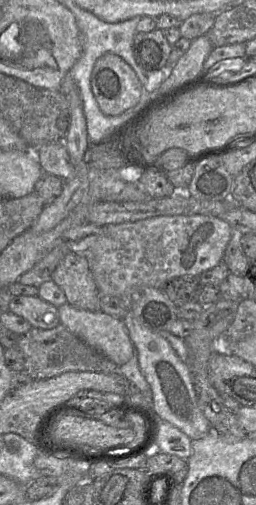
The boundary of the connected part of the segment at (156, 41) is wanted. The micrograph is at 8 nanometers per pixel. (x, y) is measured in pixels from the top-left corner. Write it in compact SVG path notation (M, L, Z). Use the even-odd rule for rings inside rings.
M163 30L137 33L134 37L133 52L137 63L148 71L160 70L167 65L173 46L164 36Z

